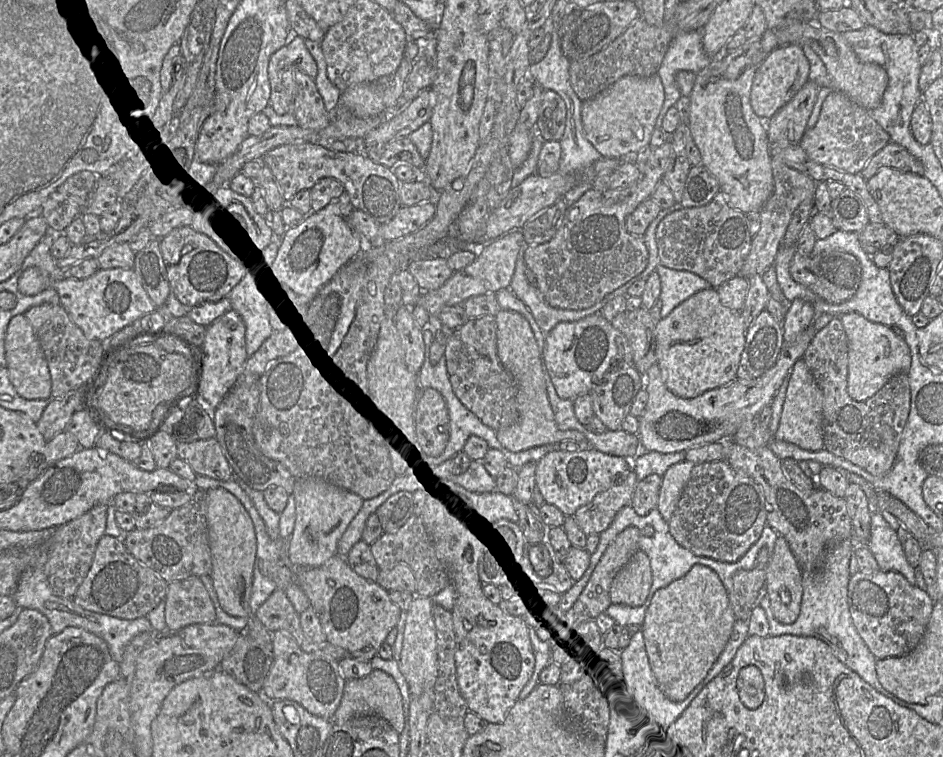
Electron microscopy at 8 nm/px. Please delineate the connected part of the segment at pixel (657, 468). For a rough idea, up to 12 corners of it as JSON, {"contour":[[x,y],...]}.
{"contour":[[641,451],[631,461],[638,481],[663,476],[670,466],[685,461],[686,451]]}

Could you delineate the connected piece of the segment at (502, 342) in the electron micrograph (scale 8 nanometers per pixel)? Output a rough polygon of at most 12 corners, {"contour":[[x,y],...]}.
{"contour":[[495,316],[498,358],[517,384],[518,421],[496,431],[513,452],[574,441],[558,430],[529,322]]}

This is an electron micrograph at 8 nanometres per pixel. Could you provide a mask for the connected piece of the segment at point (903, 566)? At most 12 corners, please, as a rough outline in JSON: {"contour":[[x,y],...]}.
{"contour":[[871,514],[867,544],[882,571],[901,573],[926,591],[919,567],[907,561],[897,532]]}

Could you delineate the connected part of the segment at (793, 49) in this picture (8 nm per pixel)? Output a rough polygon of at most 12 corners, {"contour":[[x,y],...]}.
{"contour":[[801,45],[774,49],[755,72],[750,100],[770,119],[809,80]]}

